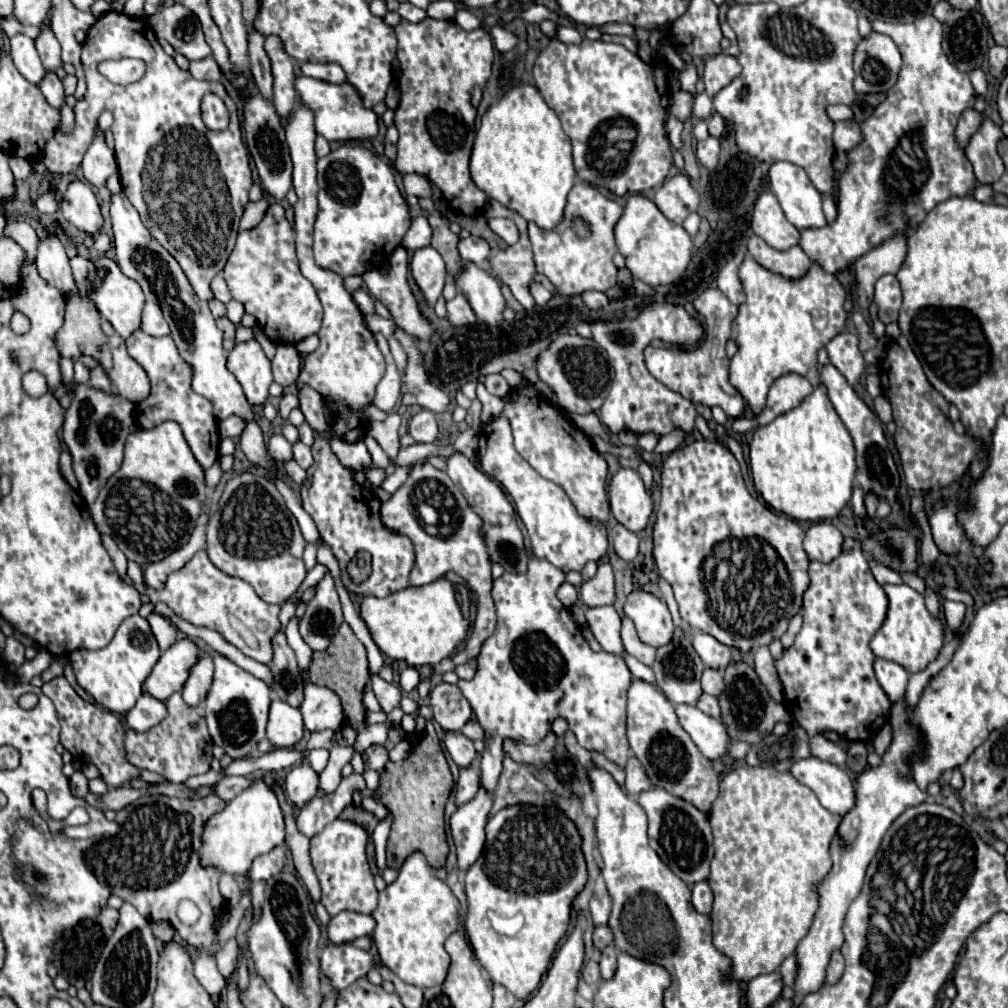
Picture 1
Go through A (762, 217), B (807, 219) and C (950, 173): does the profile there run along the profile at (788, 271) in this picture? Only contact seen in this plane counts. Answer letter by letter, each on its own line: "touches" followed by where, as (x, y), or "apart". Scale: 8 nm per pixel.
A: touches (771, 245)
B: apart
C: touches (805, 252)

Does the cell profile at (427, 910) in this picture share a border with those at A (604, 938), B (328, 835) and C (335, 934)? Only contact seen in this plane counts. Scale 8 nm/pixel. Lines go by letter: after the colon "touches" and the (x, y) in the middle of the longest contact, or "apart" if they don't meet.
A: apart
B: touches (377, 903)
C: touches (375, 924)

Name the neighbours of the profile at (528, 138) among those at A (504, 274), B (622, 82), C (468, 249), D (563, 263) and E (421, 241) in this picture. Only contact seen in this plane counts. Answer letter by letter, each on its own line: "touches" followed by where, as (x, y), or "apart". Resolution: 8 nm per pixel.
A: touches (510, 209)
B: touches (562, 129)
C: apart
D: touches (563, 212)
E: apart

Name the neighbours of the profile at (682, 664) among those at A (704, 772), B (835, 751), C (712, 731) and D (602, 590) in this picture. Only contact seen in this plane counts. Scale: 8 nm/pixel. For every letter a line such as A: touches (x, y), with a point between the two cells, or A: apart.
A: touches (664, 695)
B: apart
C: touches (685, 703)
D: apart

